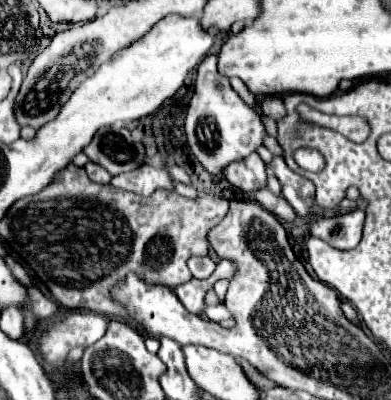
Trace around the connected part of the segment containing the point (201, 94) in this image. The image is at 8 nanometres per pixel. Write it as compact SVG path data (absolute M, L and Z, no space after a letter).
M209 54L197 68L197 80L185 118L185 134L191 152L211 174L219 174L223 166L233 160L247 158L263 142L265 128L259 112L249 108L229 86L227 76L223 76L217 68L215 54Z

